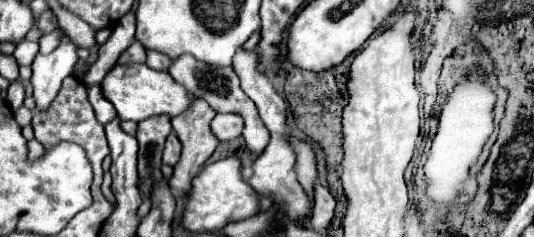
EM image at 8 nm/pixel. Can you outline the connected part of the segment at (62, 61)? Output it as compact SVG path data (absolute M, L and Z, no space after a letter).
M64 35L60 45L50 55L36 55L32 63L32 87L36 99L36 111L46 111L56 99L64 77L72 75L78 63L78 47Z

